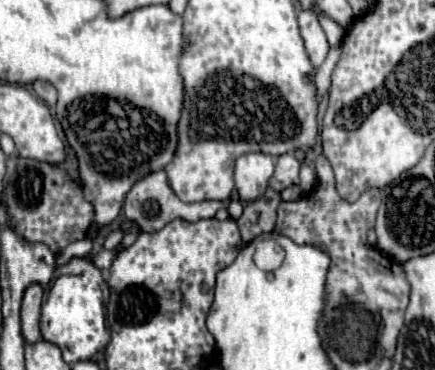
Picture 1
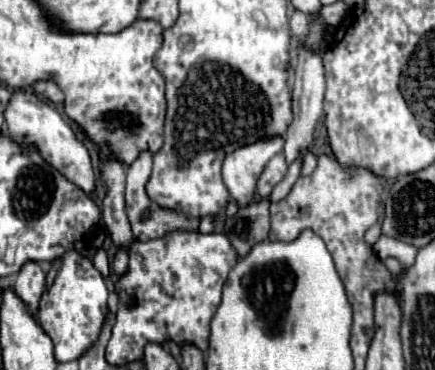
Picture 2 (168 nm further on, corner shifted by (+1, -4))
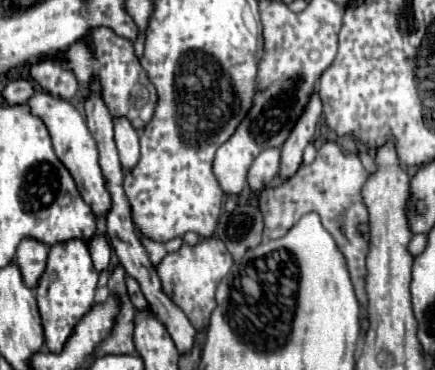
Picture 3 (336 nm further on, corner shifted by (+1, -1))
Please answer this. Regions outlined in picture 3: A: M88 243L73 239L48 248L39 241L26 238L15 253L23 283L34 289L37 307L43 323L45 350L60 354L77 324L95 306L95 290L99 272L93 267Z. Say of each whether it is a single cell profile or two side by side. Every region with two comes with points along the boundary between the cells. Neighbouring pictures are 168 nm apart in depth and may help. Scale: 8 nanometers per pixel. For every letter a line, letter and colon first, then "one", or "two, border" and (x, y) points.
A: two, border (49, 248), (44, 270), (36, 286), (33, 288)

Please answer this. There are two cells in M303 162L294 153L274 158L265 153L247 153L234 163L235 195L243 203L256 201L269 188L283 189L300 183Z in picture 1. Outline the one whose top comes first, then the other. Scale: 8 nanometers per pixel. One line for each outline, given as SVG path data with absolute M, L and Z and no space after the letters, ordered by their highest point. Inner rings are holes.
M247 153L234 163L235 195L243 203L256 201L269 189L275 158L265 153Z
M286 153L275 158L274 175L270 179L269 188L282 192L283 189L300 183L300 167L303 162L294 153Z

